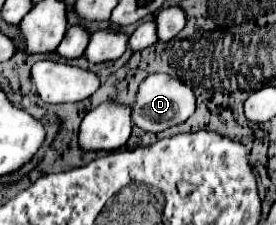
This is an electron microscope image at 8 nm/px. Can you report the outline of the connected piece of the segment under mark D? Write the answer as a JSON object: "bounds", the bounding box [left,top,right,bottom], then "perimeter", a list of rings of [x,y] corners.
{"bounds":[132,73,196,133],"perimeter":[[[154,73],[154,75],[148,75],[138,87],[136,101],[132,103],[132,123],[142,131],[158,133],[186,121],[194,113],[194,107],[196,107],[196,97],[188,85],[184,85],[176,77]]]}

